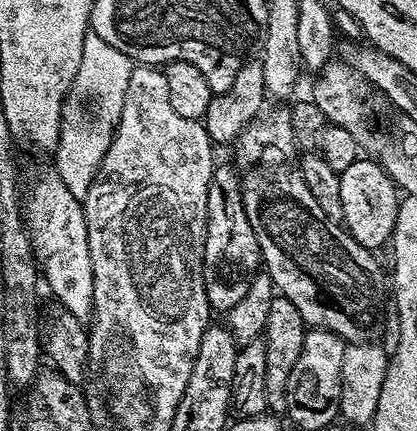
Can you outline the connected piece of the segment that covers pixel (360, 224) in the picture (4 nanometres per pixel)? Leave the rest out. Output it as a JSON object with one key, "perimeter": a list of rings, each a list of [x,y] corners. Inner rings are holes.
{"perimeter":[[[360,156],[339,175],[341,180],[341,208],[345,208],[343,226],[347,233],[366,250],[379,252],[383,245],[392,241],[397,224],[401,194],[395,182],[383,171],[378,161]]]}

